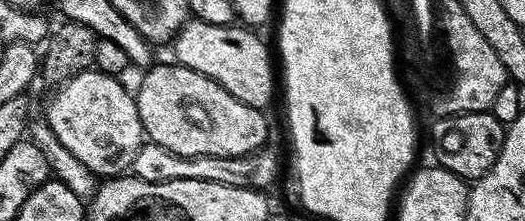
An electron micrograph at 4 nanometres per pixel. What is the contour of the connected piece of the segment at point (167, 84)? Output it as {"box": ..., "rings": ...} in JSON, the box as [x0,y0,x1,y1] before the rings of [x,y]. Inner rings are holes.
{"box":[134,61,269,157],"rings":[[[176,61],[159,63],[143,72],[144,80],[141,81],[140,88],[135,88],[134,91],[138,117],[144,126],[145,136],[151,142],[162,145],[162,149],[170,149],[170,153],[178,153],[182,157],[238,157],[257,151],[269,142],[268,123],[264,120],[263,110],[244,104],[228,93],[220,83],[193,68],[181,66]]]}

